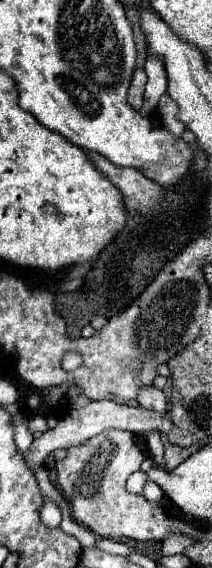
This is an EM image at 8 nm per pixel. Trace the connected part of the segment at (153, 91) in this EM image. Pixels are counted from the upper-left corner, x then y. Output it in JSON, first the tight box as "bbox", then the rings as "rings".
{"bbox":[140,54,168,114],"rings":[[[148,54],[144,70],[146,70],[146,74],[148,74],[148,84],[146,84],[144,106],[142,106],[140,114],[150,114],[150,112],[156,108],[160,96],[166,94],[166,88],[168,88],[166,68],[164,68],[162,56],[152,56],[152,54]]]}

